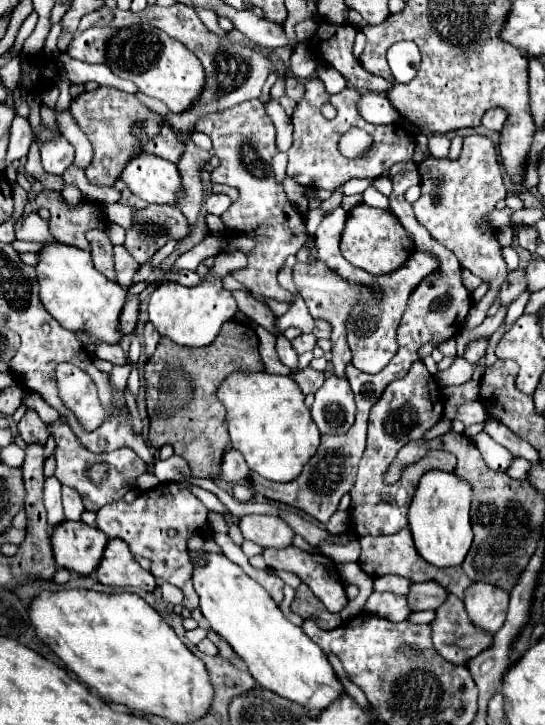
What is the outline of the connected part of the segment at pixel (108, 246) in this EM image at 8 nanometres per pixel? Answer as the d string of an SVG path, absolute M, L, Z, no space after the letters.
M92 229L86 233L86 239L90 241L90 253L92 253L94 267L102 275L116 279L114 277L114 253L112 253L112 243L108 235L102 229Z

